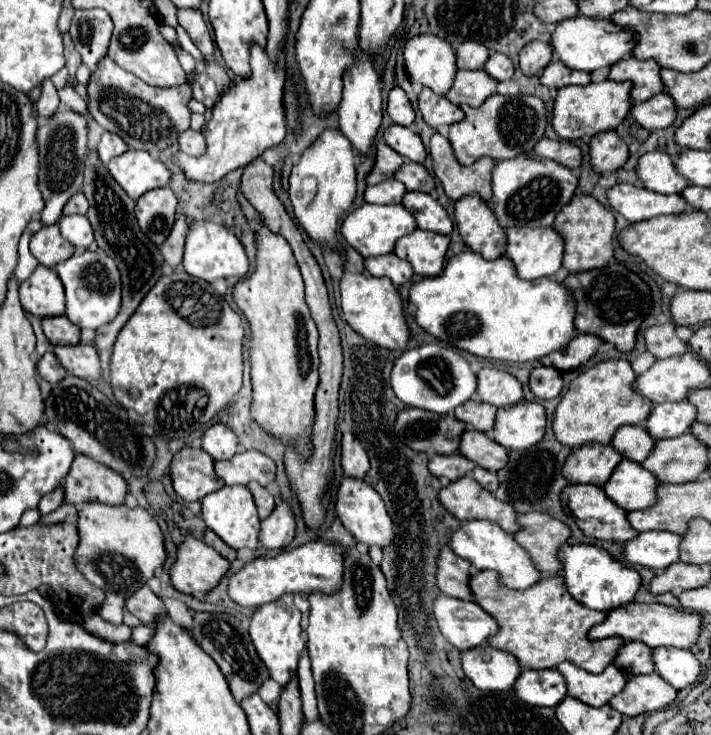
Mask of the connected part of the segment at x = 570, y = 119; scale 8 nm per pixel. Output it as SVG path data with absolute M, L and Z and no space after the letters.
M604 80L604 82L592 82L588 86L564 86L558 90L558 98L554 100L554 110L552 110L552 126L556 134L564 140L578 140L584 136L594 136L604 130L614 130L626 114L632 108L632 82L614 82L614 80Z

